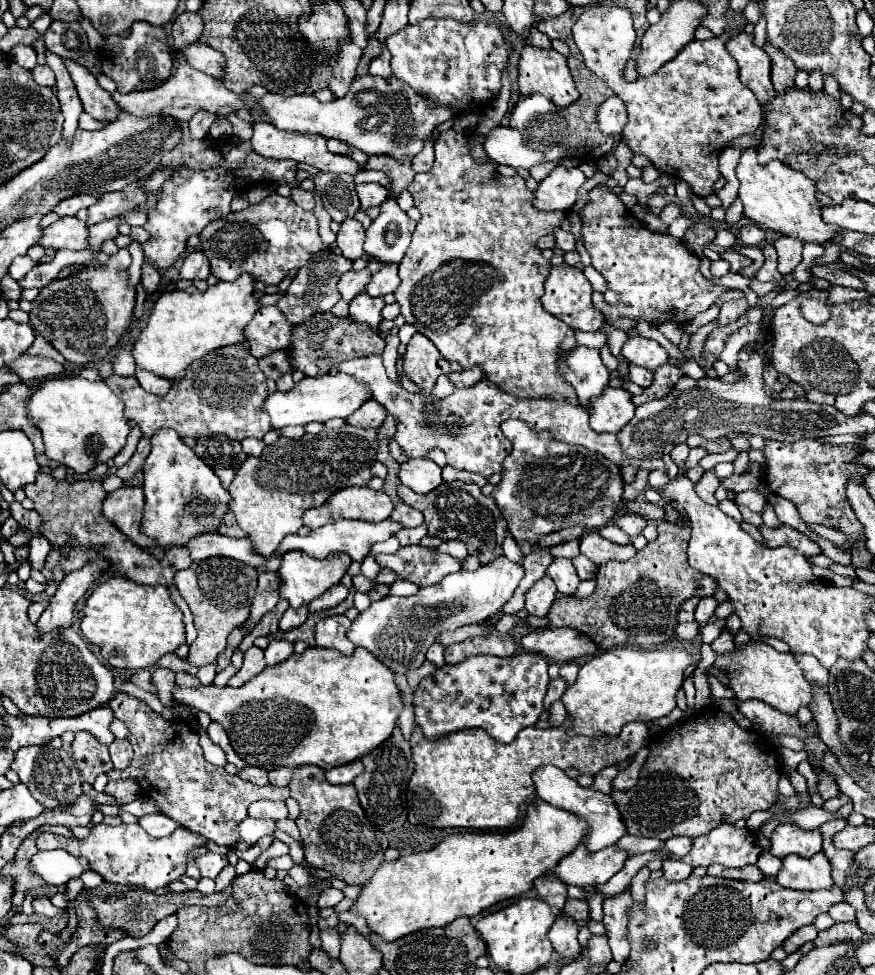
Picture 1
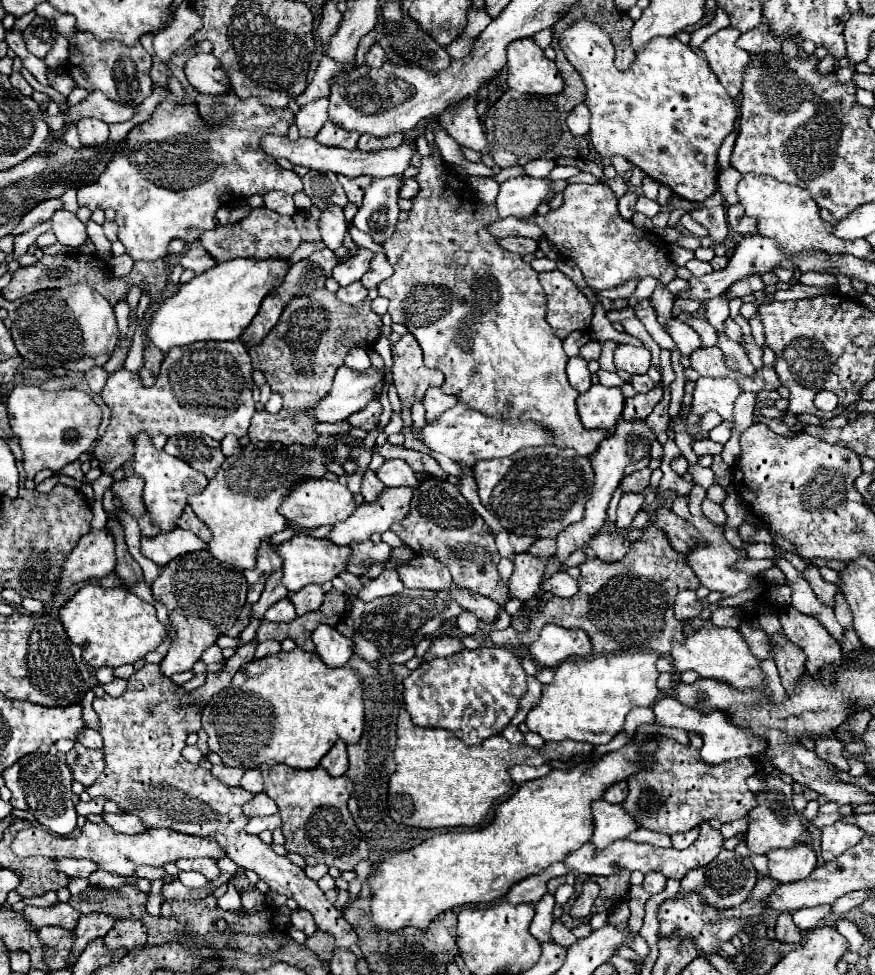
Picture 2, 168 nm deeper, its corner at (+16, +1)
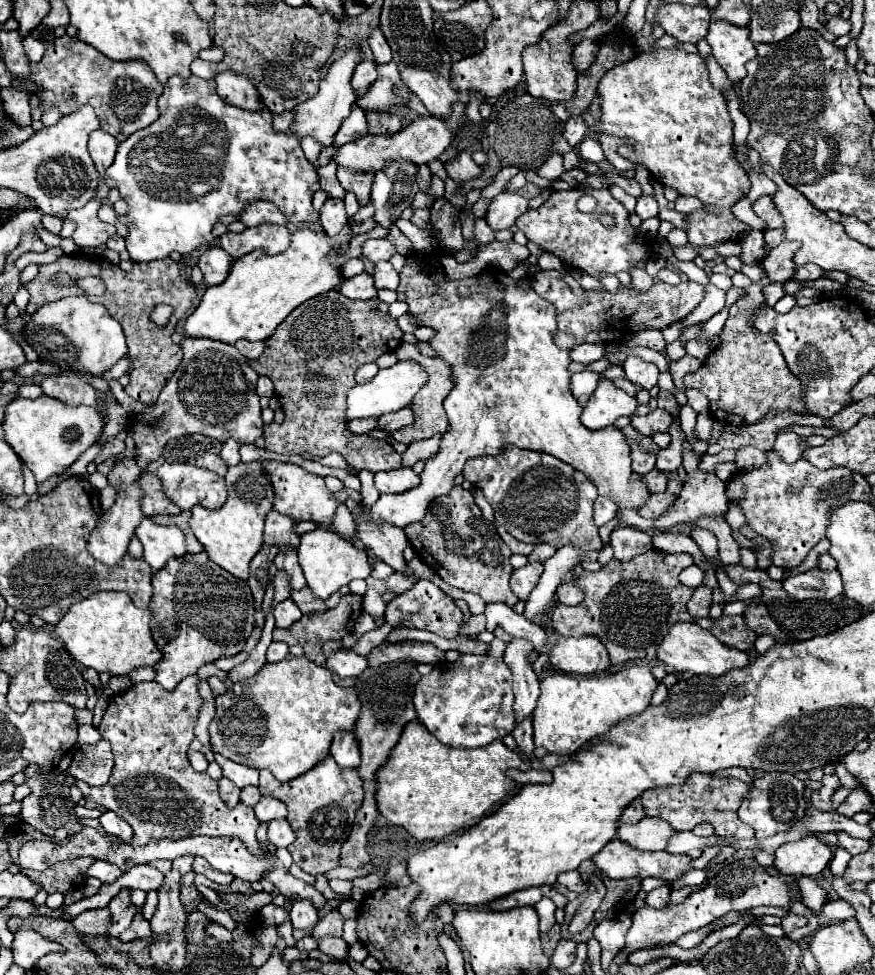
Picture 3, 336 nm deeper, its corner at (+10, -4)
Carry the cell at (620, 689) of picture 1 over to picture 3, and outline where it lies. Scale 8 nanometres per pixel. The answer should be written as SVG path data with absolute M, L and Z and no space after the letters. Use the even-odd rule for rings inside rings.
M630 665L616 673L598 673L588 677L554 673L540 681L542 693L532 713L534 745L546 747L550 753L572 755L588 741L606 735L612 725L642 713L650 705L656 687L658 681L648 665Z

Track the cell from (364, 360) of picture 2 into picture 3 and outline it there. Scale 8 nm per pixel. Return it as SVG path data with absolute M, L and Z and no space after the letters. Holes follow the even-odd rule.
M364 363L358 367L356 371L356 381L362 383L362 381L370 381L370 377L374 377L378 373L378 365L376 363Z

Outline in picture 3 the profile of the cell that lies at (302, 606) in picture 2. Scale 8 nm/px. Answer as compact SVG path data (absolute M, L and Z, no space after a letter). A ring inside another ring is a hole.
M300 589L298 593L292 593L292 597L290 597L296 605L298 605L298 609L304 613L304 615L314 615L314 613L324 613L328 607L326 607L326 603L322 601L322 599L318 599L318 597L314 597L312 593L310 593L310 589Z

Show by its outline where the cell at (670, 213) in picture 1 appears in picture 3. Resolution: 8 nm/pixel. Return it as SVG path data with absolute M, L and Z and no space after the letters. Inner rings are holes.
M638 197L636 215L638 215L640 219L658 217L658 203L656 203L656 199L654 199L654 197Z

